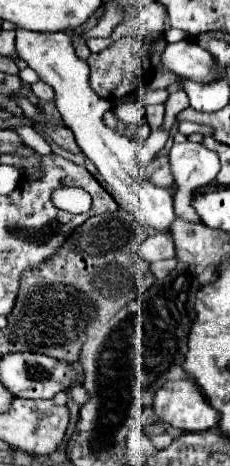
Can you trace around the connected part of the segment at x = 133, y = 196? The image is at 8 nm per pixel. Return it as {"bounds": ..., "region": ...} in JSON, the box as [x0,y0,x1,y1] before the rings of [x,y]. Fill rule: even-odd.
{"bounds":[16,30,176,232],"region":[[[16,30],[16,50],[18,56],[40,76],[42,82],[50,84],[56,92],[56,108],[62,114],[64,124],[74,132],[76,144],[80,146],[82,154],[92,160],[102,174],[102,178],[108,182],[108,186],[126,198],[130,204],[140,204],[142,210],[130,210],[136,218],[136,222],[144,228],[152,228],[156,232],[170,232],[172,222],[176,220],[174,214],[174,198],[166,188],[158,188],[146,180],[142,180],[140,166],[134,158],[134,152],[138,150],[138,142],[132,138],[120,136],[118,132],[106,128],[102,122],[102,114],[112,110],[116,102],[102,100],[90,86],[88,86],[88,64],[80,58],[76,58],[74,46],[70,36],[64,32],[30,32],[30,30]]]}

